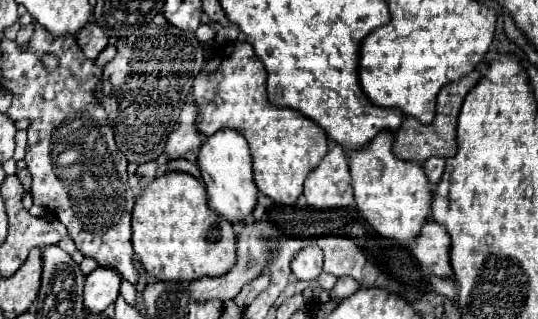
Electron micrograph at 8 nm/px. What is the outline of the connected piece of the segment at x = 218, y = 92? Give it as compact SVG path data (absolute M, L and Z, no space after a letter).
M235 42L225 56L205 62L193 84L193 100L199 106L199 132L211 136L221 128L233 128L245 136L253 156L257 188L277 204L295 204L303 194L307 174L329 150L321 126L291 108L277 108L267 98L267 72L249 42Z

